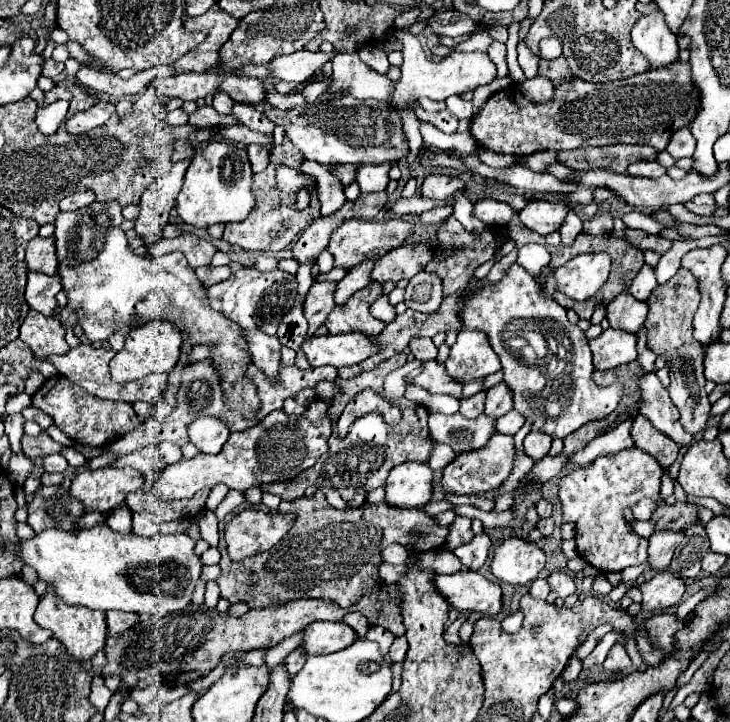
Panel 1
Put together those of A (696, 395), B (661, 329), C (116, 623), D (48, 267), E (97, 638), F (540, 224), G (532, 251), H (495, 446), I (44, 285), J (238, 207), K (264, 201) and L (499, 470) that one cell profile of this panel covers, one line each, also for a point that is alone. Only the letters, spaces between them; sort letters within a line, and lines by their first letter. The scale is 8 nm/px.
A B
C
D
E
F
G
H L
I
J
K

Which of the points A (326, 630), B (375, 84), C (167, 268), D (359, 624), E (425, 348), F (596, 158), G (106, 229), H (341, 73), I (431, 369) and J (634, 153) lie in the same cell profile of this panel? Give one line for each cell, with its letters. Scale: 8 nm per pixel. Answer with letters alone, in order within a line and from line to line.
A
B H
C G
D
E
F J
I

